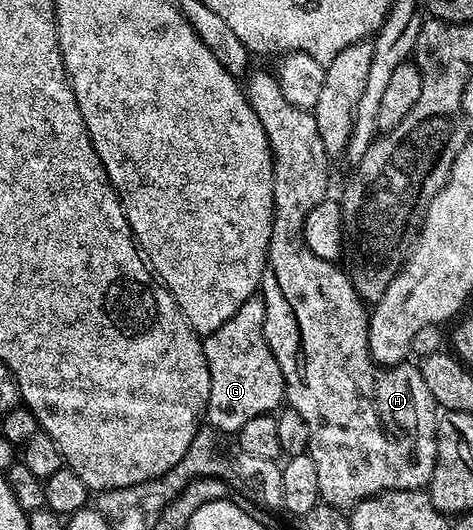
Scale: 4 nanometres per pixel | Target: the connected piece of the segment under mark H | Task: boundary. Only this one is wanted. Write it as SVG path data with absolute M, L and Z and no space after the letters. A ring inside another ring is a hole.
M259 69L255 74L252 72L245 81L245 92L247 94L247 102L253 107L253 111L257 115L257 119L261 119L261 127L265 127L265 135L269 139L269 147L271 148L271 158L273 159L273 231L269 235L269 247L267 248L267 268L263 271L263 279L261 282L261 296L265 303L265 339L269 343L269 347L273 351L273 355L277 359L277 363L281 367L281 375L283 376L283 387L285 390L285 401L290 408L297 411L297 415L301 415L301 419L305 419L305 423L309 426L309 443L307 444L310 457L313 461L313 466L317 469L317 481L316 487L318 489L318 496L321 498L322 504L325 505L337 505L340 507L354 507L363 500L367 500L370 497L378 497L379 494L393 491L405 491L406 489L426 490L431 484L431 476L433 475L433 467L435 466L435 460L437 459L437 439L435 438L435 426L437 424L437 406L433 395L429 395L429 387L425 387L425 379L421 375L418 364L404 363L401 365L389 365L381 366L375 364L375 360L371 357L369 351L369 335L367 334L367 318L369 316L369 309L366 305L364 298L360 297L359 292L353 287L350 277L336 262L326 261L321 259L317 255L313 255L313 251L309 251L309 247L305 243L303 238L303 228L305 227L305 219L309 215L309 211L313 211L313 207L317 207L317 203L321 203L328 196L327 193L327 164L329 164L329 158L325 151L325 145L321 143L321 131L317 131L317 119L315 118L312 110L302 110L301 107L293 107L292 103L281 93L281 87L279 86L278 79L275 75L267 74L265 70Z

